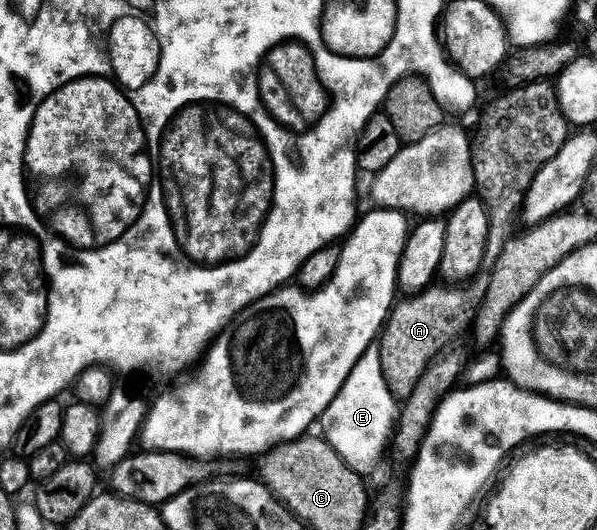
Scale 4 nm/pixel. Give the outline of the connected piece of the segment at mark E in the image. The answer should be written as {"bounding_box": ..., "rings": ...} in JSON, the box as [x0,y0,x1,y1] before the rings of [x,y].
{"bounding_box":[320,344,399,478],"rings":[[[375,344],[370,346],[368,352],[357,362],[344,388],[337,394],[336,400],[322,414],[320,426],[323,426],[324,436],[334,450],[341,455],[353,471],[366,478],[377,470],[383,456],[387,455],[399,412],[397,399],[388,388],[386,377],[383,374],[382,347]]]}

